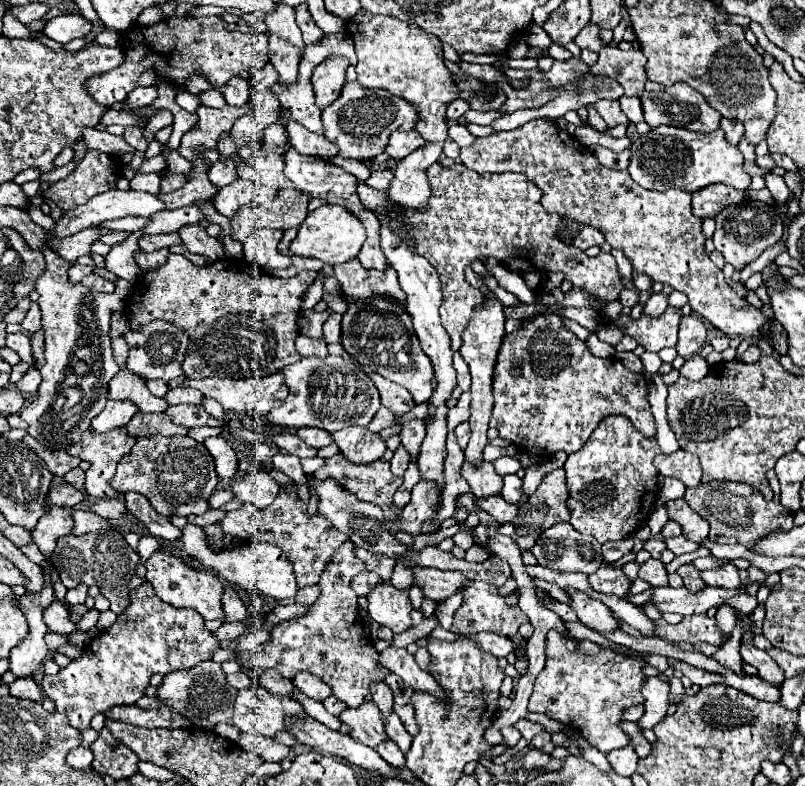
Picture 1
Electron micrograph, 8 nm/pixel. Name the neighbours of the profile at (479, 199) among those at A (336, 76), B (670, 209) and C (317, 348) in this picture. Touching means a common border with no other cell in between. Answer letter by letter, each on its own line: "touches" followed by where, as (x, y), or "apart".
A: apart
B: touches (520, 173)
C: apart

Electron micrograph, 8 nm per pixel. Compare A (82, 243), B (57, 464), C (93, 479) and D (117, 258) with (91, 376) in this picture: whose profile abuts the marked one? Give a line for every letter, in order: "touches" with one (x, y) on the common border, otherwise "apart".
A: touches (59, 255)
B: touches (43, 445)
C: touches (77, 442)
D: touches (126, 279)

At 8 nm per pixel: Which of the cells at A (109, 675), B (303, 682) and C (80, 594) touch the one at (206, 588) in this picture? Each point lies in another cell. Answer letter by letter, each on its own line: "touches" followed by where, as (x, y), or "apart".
A: touches (173, 605)
B: apart
C: apart

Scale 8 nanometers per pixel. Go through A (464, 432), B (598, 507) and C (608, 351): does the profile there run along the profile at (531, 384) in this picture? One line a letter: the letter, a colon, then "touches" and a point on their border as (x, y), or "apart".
A: apart
B: touches (603, 419)
C: touches (596, 355)

